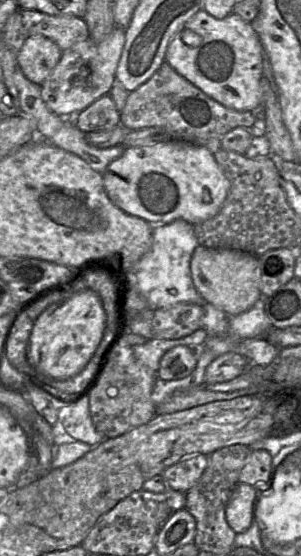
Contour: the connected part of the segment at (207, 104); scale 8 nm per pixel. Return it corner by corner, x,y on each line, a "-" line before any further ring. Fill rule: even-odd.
166,61
150,79
129,92
126,104
120,111
120,124
130,131
158,127
168,133
170,140
199,145
212,138
221,139
236,127
251,127
254,121
255,116
250,111
223,106
179,75

